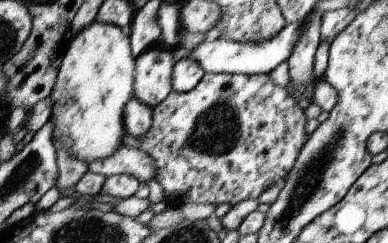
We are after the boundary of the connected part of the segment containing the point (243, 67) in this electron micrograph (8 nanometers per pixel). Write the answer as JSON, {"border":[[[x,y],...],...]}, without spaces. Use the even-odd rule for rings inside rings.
{"border":[[[304,22],[290,23],[280,31],[272,40],[262,41],[261,43],[239,43],[236,41],[226,41],[219,38],[213,41],[202,41],[190,52],[178,51],[177,57],[190,56],[195,60],[205,73],[242,73],[242,74],[260,74],[270,73],[278,64],[287,60],[291,55],[292,49],[300,36]]]}

